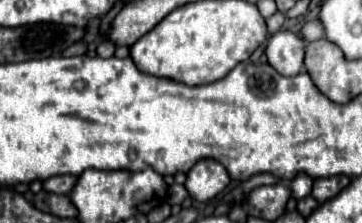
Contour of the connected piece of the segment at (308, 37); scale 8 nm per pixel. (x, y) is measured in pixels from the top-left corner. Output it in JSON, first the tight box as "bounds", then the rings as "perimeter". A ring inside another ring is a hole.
{"bounds":[300,20,324,42],"perimeter":[[[310,20],[310,22],[306,22],[302,26],[300,36],[302,36],[304,42],[314,42],[314,40],[324,38],[324,28],[322,28],[322,24],[318,20]]]}

